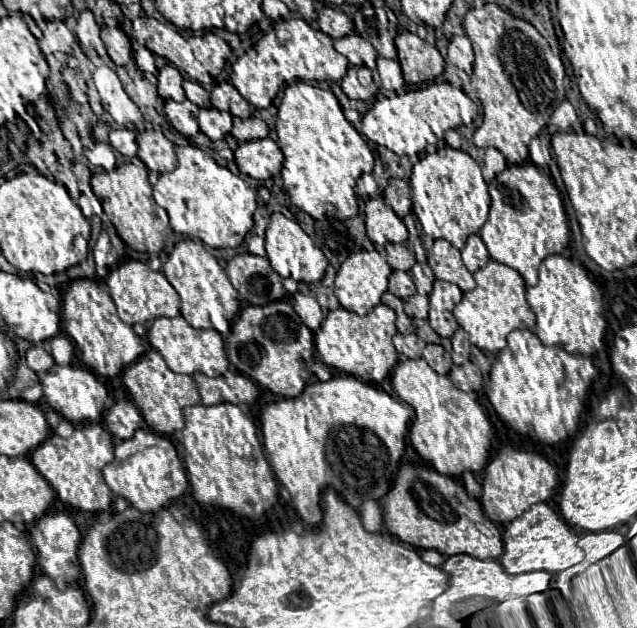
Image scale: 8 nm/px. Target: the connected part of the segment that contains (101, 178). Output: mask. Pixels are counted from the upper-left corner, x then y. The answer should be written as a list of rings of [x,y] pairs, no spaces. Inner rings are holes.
[[[131,162],[117,166],[113,172],[101,172],[91,176],[91,188],[99,198],[107,218],[117,228],[121,240],[137,252],[161,252],[165,244],[165,230],[169,226],[167,212],[155,204],[147,170]]]

